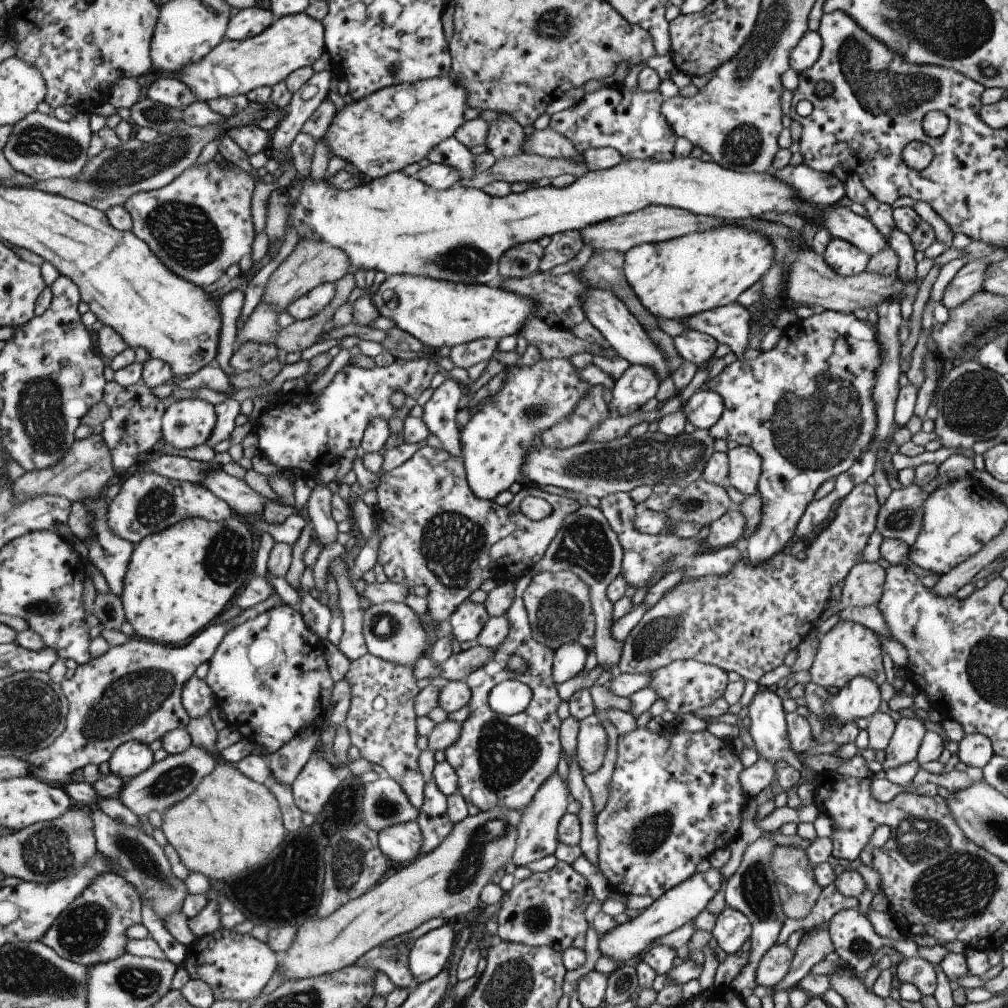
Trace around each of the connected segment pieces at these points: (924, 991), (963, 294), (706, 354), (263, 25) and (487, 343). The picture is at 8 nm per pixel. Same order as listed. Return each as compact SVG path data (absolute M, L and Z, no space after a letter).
M919 956L902 958L894 975L901 983L913 983L922 996L932 996L937 987L934 965Z
M979 260L961 266L941 293L940 304L951 310L981 291L982 276L987 265Z
M683 331L672 337L677 354L683 361L694 365L709 361L718 342L708 334L699 331Z
M249 7L239 11L229 23L226 36L234 41L259 36L277 20L273 10Z
M482 338L467 344L453 347L450 360L459 368L467 369L473 364L479 364L483 360L491 360L499 346L498 338Z

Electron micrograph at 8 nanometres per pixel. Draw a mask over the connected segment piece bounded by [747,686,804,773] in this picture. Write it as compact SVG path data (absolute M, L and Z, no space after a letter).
M758 686L747 710L750 720L748 733L759 756L773 763L785 762L799 773L804 765L788 744L786 722L779 696L769 687Z

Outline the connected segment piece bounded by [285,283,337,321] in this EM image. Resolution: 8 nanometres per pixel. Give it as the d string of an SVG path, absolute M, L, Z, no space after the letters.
M335 283L320 284L313 291L298 298L295 302L291 302L285 308L285 312L295 321L304 321L313 318L333 303L336 292Z

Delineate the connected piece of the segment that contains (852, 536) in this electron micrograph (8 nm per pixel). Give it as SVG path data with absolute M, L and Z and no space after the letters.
M873 482L859 483L842 498L828 526L813 536L804 550L806 557L803 560L782 551L754 565L739 557L728 573L679 581L641 615L639 622L622 642L620 657L616 662L619 672L645 675L676 660L695 659L703 664L715 665L726 673L733 670L744 681L757 683L765 672L782 664L789 650L797 648L822 618L830 598L829 590L847 576L854 564L861 562L861 550L865 548L869 534L875 530L879 506Z

